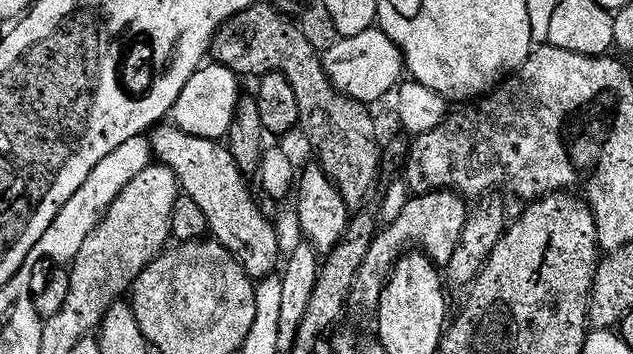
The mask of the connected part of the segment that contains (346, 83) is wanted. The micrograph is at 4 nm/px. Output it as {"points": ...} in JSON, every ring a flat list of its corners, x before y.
{"points":[[379,29,341,38,334,49,323,52,324,68,328,79,342,95,349,95,360,103,370,104,385,96,405,78,406,64,400,46]]}

